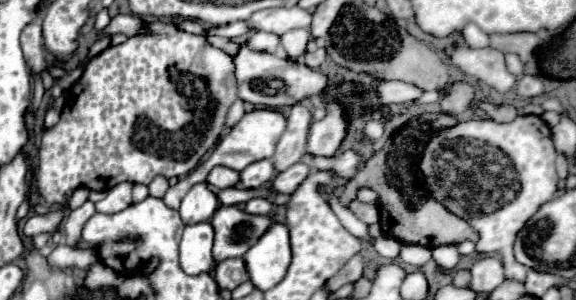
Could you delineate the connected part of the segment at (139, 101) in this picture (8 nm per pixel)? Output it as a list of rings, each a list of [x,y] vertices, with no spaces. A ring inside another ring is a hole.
[[[160,21],[150,23],[150,33],[130,37],[126,43],[96,55],[78,83],[68,91],[58,125],[42,135],[36,163],[38,193],[48,203],[62,205],[66,195],[78,187],[108,191],[122,181],[148,185],[158,175],[166,179],[188,175],[218,141],[226,113],[238,99],[236,91],[238,83],[228,53],[212,47],[200,35]]]

